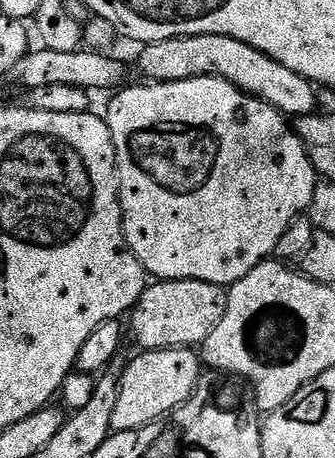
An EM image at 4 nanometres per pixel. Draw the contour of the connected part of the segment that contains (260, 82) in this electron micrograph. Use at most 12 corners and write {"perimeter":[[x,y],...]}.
{"perimeter":[[229,35],[138,51],[148,82],[220,77],[298,119],[313,82]]}

